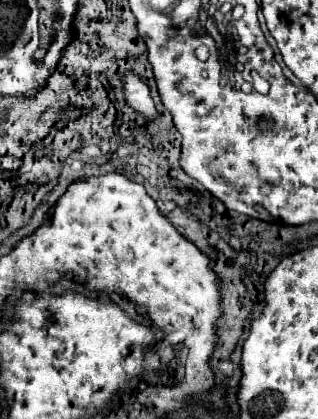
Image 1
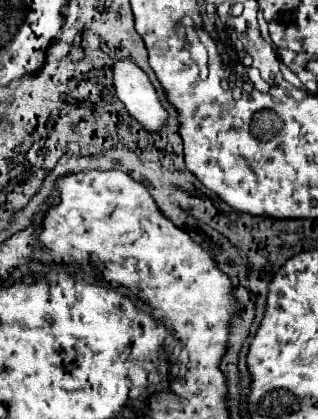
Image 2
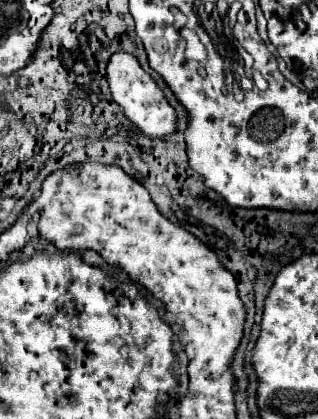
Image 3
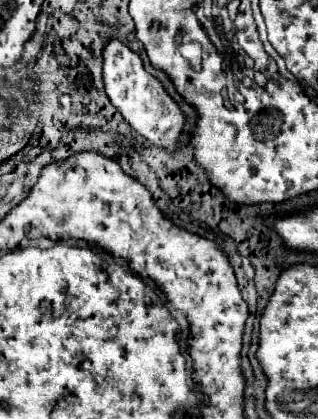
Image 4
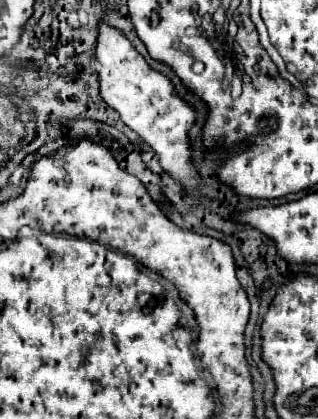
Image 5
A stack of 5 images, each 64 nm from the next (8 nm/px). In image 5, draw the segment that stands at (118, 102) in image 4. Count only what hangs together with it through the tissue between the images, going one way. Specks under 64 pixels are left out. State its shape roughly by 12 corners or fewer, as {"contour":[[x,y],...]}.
{"contour":[[100,22],[100,96],[194,196],[196,110]]}

